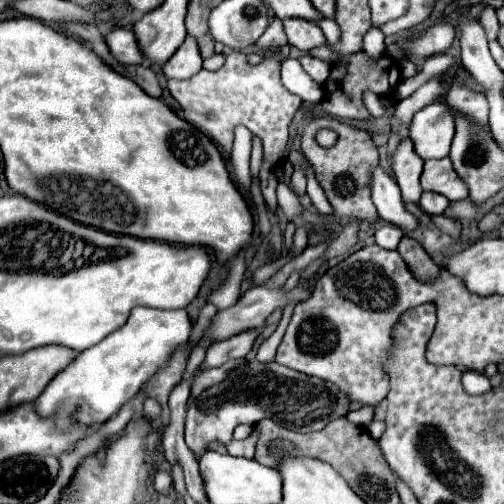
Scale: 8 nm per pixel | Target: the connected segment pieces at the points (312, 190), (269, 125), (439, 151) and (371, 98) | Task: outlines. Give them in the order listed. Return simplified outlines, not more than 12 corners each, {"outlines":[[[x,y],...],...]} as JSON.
{"outlines":[[[313,166],[305,168],[307,194],[323,216],[333,214],[323,188],[315,180]],[[276,52],[169,80],[185,120],[231,158],[235,126],[281,164],[301,98]],[[445,102],[413,116],[411,140],[423,158],[445,158],[455,118]],[[365,94],[365,106],[375,118],[387,114],[379,96]]]}

